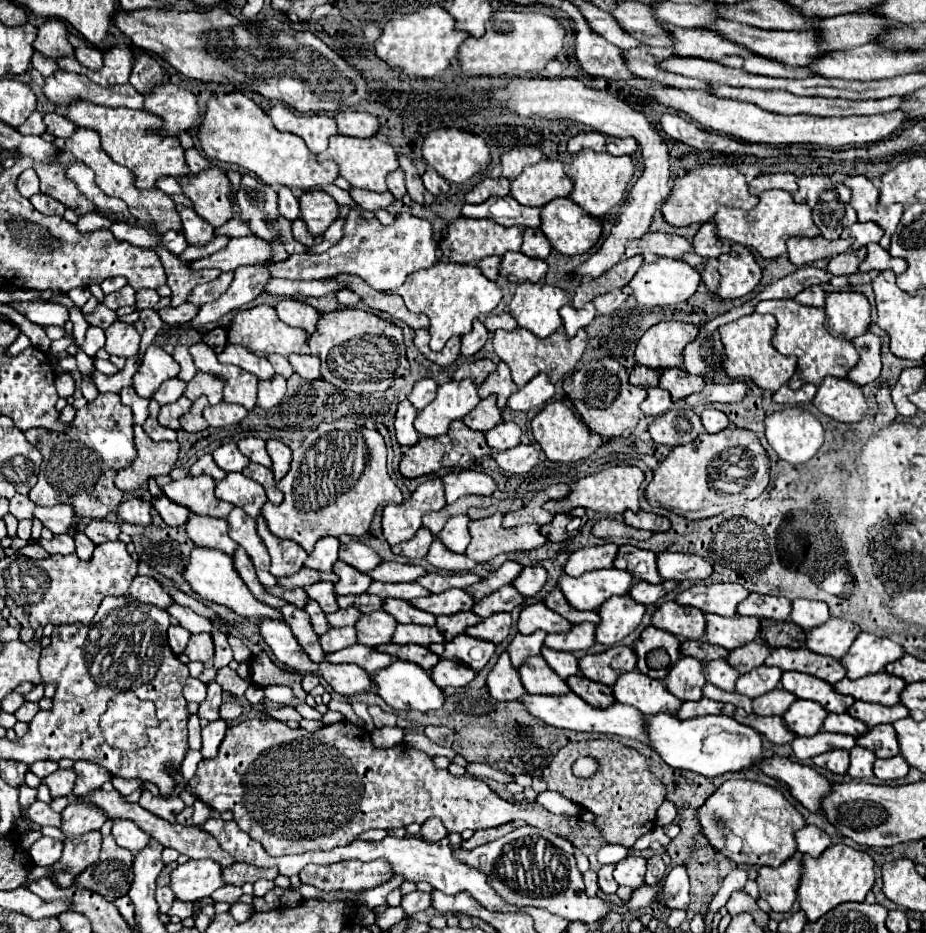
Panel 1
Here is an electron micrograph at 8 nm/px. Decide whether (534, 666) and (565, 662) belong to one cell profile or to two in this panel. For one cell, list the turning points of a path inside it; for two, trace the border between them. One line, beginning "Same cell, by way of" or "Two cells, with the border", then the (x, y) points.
Two cells, with the border (540, 655), (547, 662), (547, 665), (565, 680)

